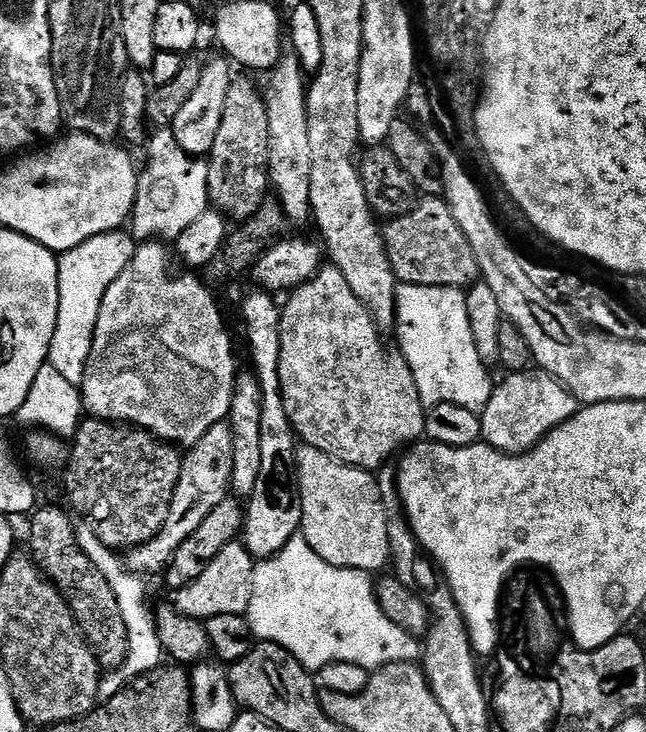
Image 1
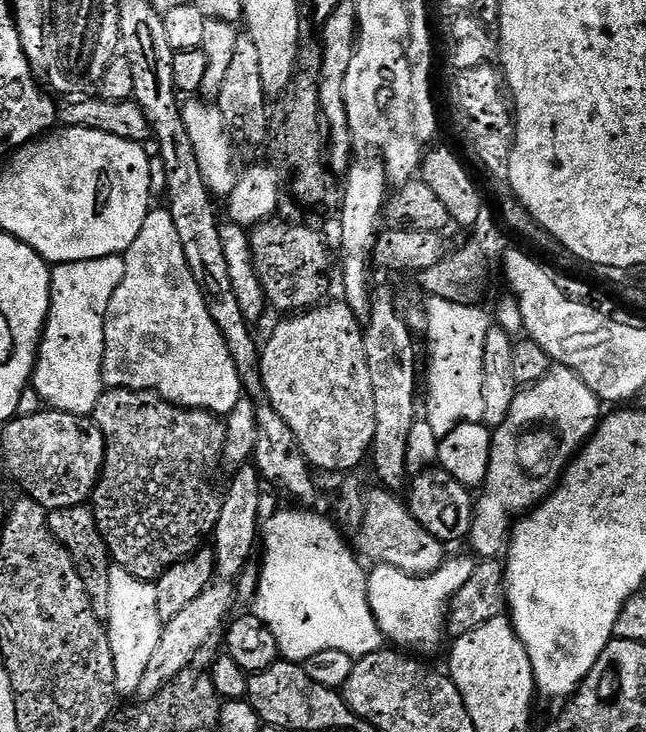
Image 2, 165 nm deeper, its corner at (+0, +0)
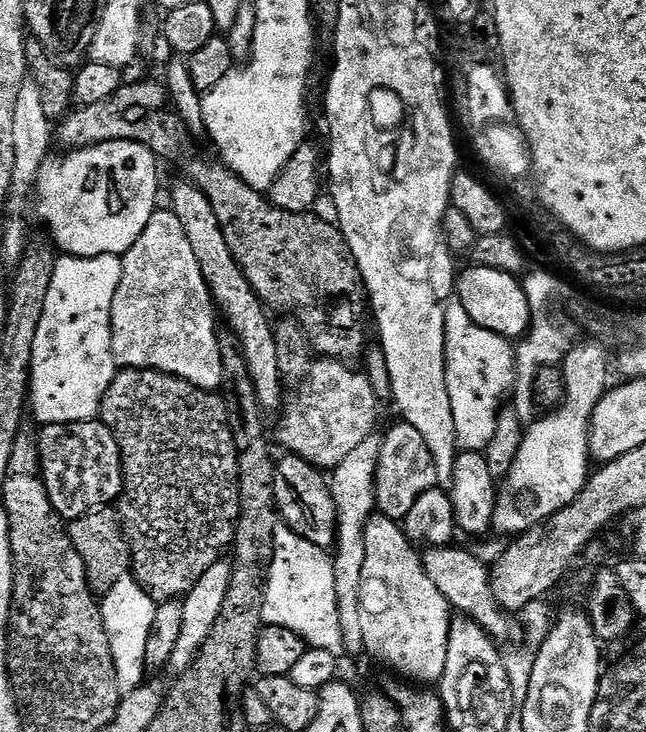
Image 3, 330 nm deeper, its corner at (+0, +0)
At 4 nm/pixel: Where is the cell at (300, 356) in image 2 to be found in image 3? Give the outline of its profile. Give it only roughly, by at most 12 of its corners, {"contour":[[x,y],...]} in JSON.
{"contour":[[320,358],[274,440],[337,468],[373,435],[363,371]]}

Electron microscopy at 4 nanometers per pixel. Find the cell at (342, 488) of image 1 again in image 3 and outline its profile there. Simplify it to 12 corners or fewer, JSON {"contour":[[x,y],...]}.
{"contour":[[429,547],[424,572],[459,615],[489,636],[512,632],[487,563]]}

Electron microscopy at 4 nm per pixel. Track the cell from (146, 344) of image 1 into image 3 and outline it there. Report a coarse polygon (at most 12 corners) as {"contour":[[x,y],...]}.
{"contour":[[153,212],[122,257],[112,357],[207,392],[217,306],[186,230]]}

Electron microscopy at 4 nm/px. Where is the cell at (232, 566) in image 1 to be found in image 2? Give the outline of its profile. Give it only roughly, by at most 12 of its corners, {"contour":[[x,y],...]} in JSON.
{"contour":[[213,582],[161,627],[141,701],[197,663],[229,619],[231,583]]}

